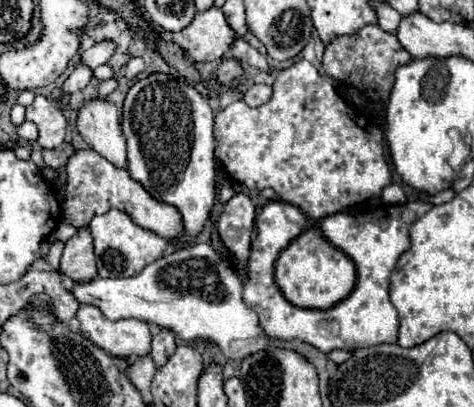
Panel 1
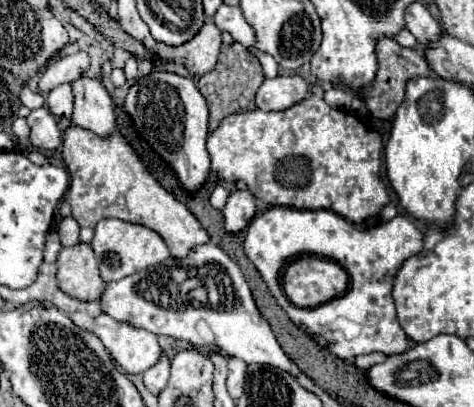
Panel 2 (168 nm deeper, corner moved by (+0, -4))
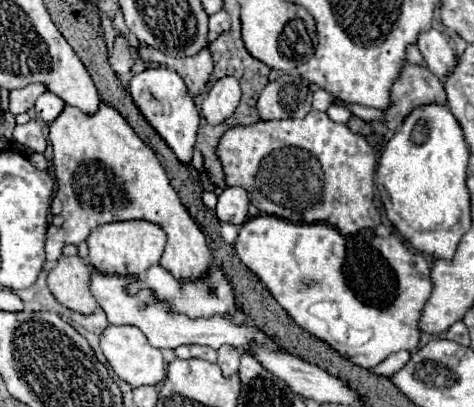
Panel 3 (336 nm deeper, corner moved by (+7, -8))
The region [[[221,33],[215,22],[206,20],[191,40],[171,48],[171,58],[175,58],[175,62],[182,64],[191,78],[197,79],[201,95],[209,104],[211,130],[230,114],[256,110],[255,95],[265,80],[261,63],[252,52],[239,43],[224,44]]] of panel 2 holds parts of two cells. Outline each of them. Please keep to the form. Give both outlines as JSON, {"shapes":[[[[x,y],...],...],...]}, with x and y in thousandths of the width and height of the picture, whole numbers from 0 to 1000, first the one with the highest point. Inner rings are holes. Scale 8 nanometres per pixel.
{"shapes":[[[[435,49],[403,98],[361,118],[361,143],[384,157],[403,192],[422,192],[445,177],[460,152],[464,118],[473,108],[466,81],[454,54]]],[[[504,106],[468,108],[454,167],[439,182],[416,192],[416,209],[424,233],[432,238],[437,256],[441,256],[443,317],[451,317],[460,310],[464,295],[485,280],[540,270],[538,233],[557,197],[559,187],[551,155],[532,135],[532,128],[525,128],[521,118]]]]}

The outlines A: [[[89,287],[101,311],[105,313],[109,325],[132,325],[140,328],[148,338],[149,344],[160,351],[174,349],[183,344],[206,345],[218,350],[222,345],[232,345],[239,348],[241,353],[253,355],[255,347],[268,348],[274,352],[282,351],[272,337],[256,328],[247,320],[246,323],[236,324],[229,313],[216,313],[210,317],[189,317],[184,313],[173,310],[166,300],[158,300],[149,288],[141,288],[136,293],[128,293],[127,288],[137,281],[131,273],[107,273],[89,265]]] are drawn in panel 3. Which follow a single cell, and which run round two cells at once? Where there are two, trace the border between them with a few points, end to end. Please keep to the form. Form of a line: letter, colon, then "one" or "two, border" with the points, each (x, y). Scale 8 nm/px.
A: one

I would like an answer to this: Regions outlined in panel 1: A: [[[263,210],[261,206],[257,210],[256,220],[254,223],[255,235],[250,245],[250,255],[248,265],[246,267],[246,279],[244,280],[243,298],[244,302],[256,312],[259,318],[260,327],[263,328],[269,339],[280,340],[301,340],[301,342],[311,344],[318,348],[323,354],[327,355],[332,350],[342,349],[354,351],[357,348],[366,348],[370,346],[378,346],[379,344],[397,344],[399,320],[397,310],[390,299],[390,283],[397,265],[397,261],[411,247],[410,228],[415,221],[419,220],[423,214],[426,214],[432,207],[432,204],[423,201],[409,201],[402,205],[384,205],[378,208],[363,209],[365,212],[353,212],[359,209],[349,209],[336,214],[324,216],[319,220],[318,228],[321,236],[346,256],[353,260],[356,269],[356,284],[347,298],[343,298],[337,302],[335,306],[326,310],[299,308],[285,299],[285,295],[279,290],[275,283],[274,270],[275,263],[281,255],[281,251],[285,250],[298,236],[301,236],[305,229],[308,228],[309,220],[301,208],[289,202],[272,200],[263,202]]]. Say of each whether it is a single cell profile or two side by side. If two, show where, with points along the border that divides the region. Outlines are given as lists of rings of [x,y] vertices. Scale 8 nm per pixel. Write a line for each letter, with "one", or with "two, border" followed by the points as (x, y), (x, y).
A: one

